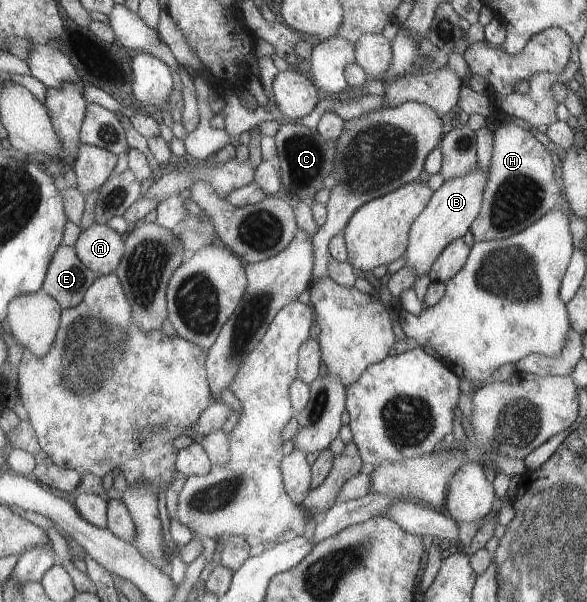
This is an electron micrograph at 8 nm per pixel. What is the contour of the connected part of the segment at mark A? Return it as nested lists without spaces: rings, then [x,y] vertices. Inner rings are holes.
[[[93,223],[80,231],[73,249],[87,269],[102,275],[115,273],[125,251],[125,242],[114,229],[105,224]]]

